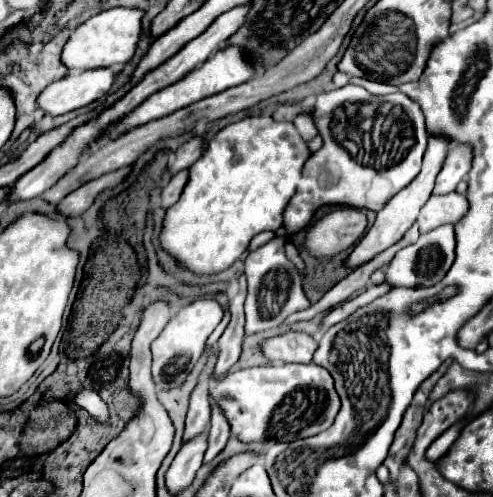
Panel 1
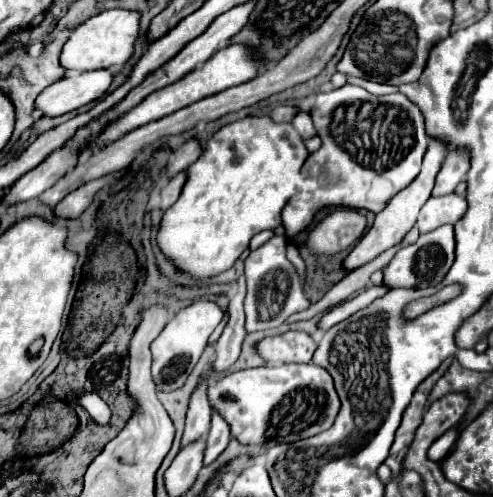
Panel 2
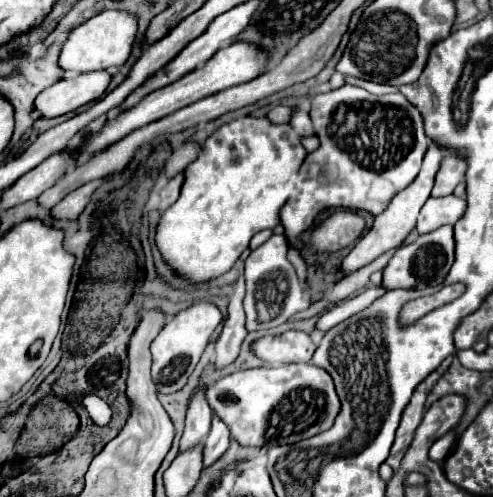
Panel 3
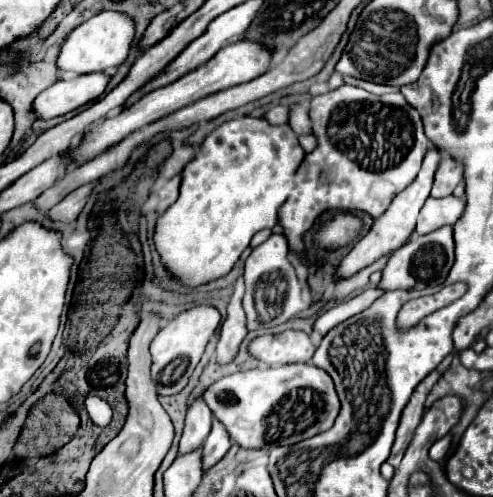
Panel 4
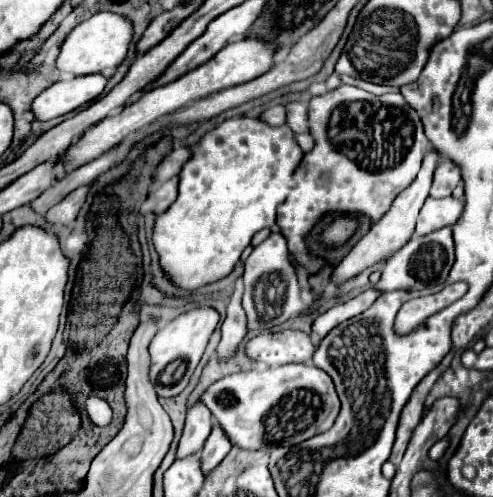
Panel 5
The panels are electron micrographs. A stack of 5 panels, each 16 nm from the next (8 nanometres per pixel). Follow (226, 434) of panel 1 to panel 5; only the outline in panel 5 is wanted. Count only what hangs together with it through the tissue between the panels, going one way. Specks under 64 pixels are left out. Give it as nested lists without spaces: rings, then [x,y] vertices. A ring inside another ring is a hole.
[[[212,428],[212,434],[208,436],[202,452],[200,452],[200,468],[208,476],[230,452],[232,444],[218,428]]]

